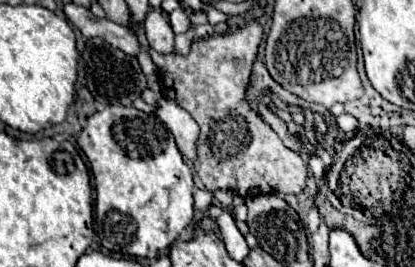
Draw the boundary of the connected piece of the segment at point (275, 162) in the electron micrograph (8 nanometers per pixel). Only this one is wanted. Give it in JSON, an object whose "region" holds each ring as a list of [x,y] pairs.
{"region":[[[251,19],[237,31],[195,39],[187,55],[175,51],[163,55],[149,49],[151,61],[161,75],[161,95],[173,99],[201,127],[201,143],[197,145],[201,163],[197,163],[195,171],[207,191],[229,187],[241,197],[253,197],[261,193],[297,195],[305,189],[307,163],[293,151],[285,151],[277,133],[259,115],[253,115],[253,109],[243,99],[261,37],[263,27]]]}

